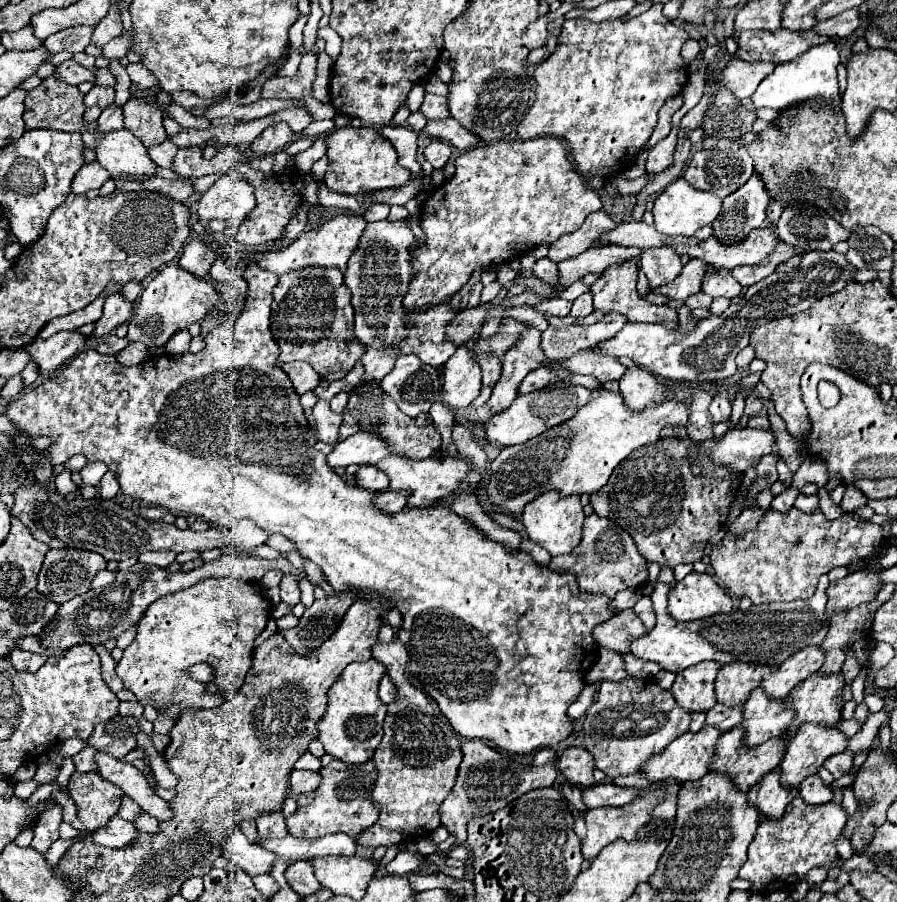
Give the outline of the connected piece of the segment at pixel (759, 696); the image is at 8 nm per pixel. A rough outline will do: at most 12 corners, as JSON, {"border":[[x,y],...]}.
{"border":[[756,688],[742,714],[746,748],[782,736],[794,710]]}

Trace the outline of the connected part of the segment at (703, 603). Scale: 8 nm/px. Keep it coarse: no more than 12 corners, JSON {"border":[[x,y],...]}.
{"border":[[692,572],[668,594],[674,620],[728,614],[732,598]]}

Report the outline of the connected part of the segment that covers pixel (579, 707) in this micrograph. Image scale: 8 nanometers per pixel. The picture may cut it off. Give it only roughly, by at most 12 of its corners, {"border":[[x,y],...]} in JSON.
{"border":[[586,684],[568,716],[578,720],[592,706],[596,686]]}

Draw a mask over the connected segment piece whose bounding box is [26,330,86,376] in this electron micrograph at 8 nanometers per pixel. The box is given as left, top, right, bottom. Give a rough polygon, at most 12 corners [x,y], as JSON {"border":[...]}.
{"border":[[58,332],[26,346],[42,376],[60,370],[86,336]]}

